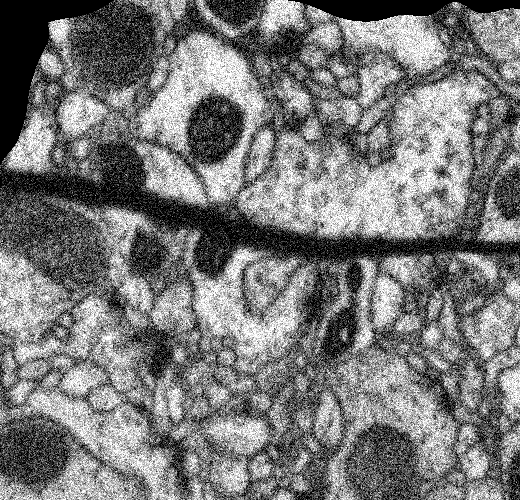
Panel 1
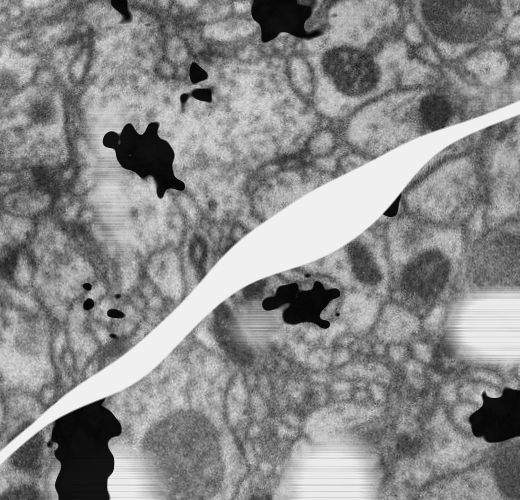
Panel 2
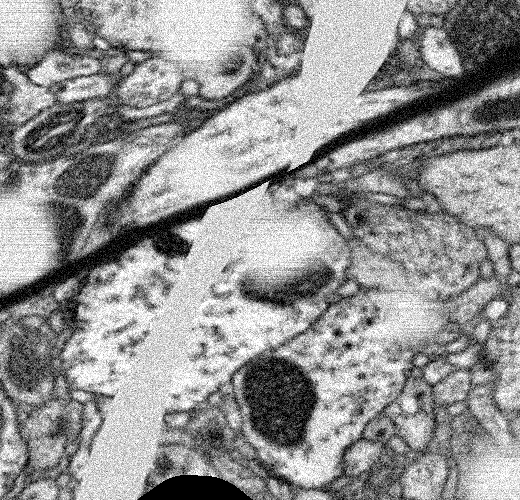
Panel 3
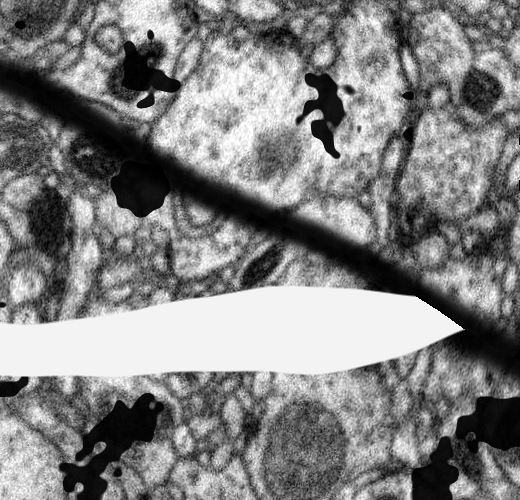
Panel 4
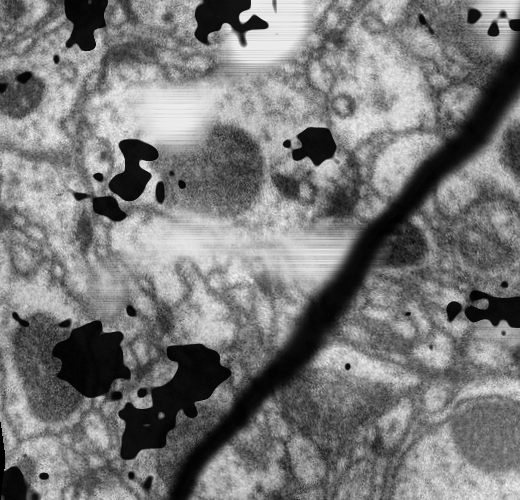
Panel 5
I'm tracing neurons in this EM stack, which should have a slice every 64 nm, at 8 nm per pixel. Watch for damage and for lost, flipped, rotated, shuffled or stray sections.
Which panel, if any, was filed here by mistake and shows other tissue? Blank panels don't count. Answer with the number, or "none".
3

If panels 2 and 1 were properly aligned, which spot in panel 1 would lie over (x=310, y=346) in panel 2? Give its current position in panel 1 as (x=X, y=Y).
(x=258, y=348)

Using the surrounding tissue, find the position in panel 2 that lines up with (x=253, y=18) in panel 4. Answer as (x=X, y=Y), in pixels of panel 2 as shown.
(x=237, y=35)

